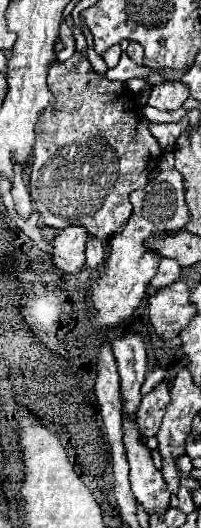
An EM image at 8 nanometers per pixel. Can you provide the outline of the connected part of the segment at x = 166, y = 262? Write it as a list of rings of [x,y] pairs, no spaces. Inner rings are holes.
[[[162,258],[160,264],[158,264],[158,272],[156,272],[156,276],[150,280],[150,284],[152,284],[154,288],[170,286],[170,284],[174,284],[174,282],[180,278],[180,270],[182,270],[182,268],[178,266],[176,260],[172,260],[172,258]]]

